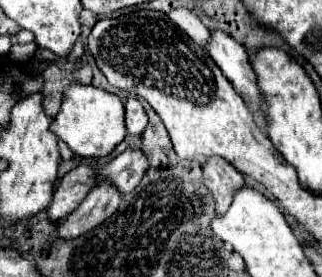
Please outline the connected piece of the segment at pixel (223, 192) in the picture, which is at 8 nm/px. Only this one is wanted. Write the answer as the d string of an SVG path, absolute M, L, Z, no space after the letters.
M209 157L203 163L203 183L215 199L217 213L227 211L233 199L233 191L243 187L243 175L221 157Z

